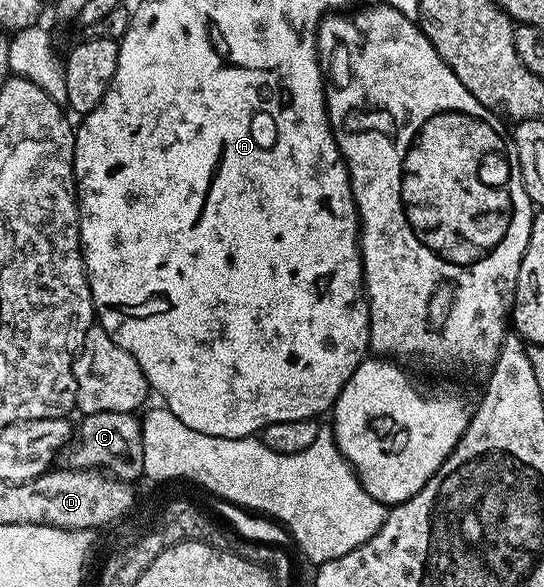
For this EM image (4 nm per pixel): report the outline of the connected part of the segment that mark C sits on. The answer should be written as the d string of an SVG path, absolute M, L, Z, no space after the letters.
M103 411L84 414L81 420L83 421L77 425L72 445L66 448L63 455L67 459L65 463L68 468L104 471L118 481L126 483L133 483L136 482L135 479L142 478L144 465L142 431L140 418L136 414Z

